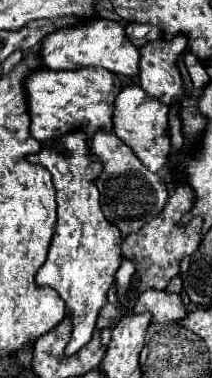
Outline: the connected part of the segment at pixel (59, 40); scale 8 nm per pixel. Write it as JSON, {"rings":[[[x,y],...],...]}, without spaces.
{"rings":[[[94,18],[88,24],[56,30],[54,34],[44,38],[40,56],[44,60],[44,66],[50,70],[78,70],[88,66],[100,66],[118,76],[130,76],[130,78],[138,76],[140,72],[138,68],[140,48],[128,40],[124,26],[120,22],[106,18]]]}

